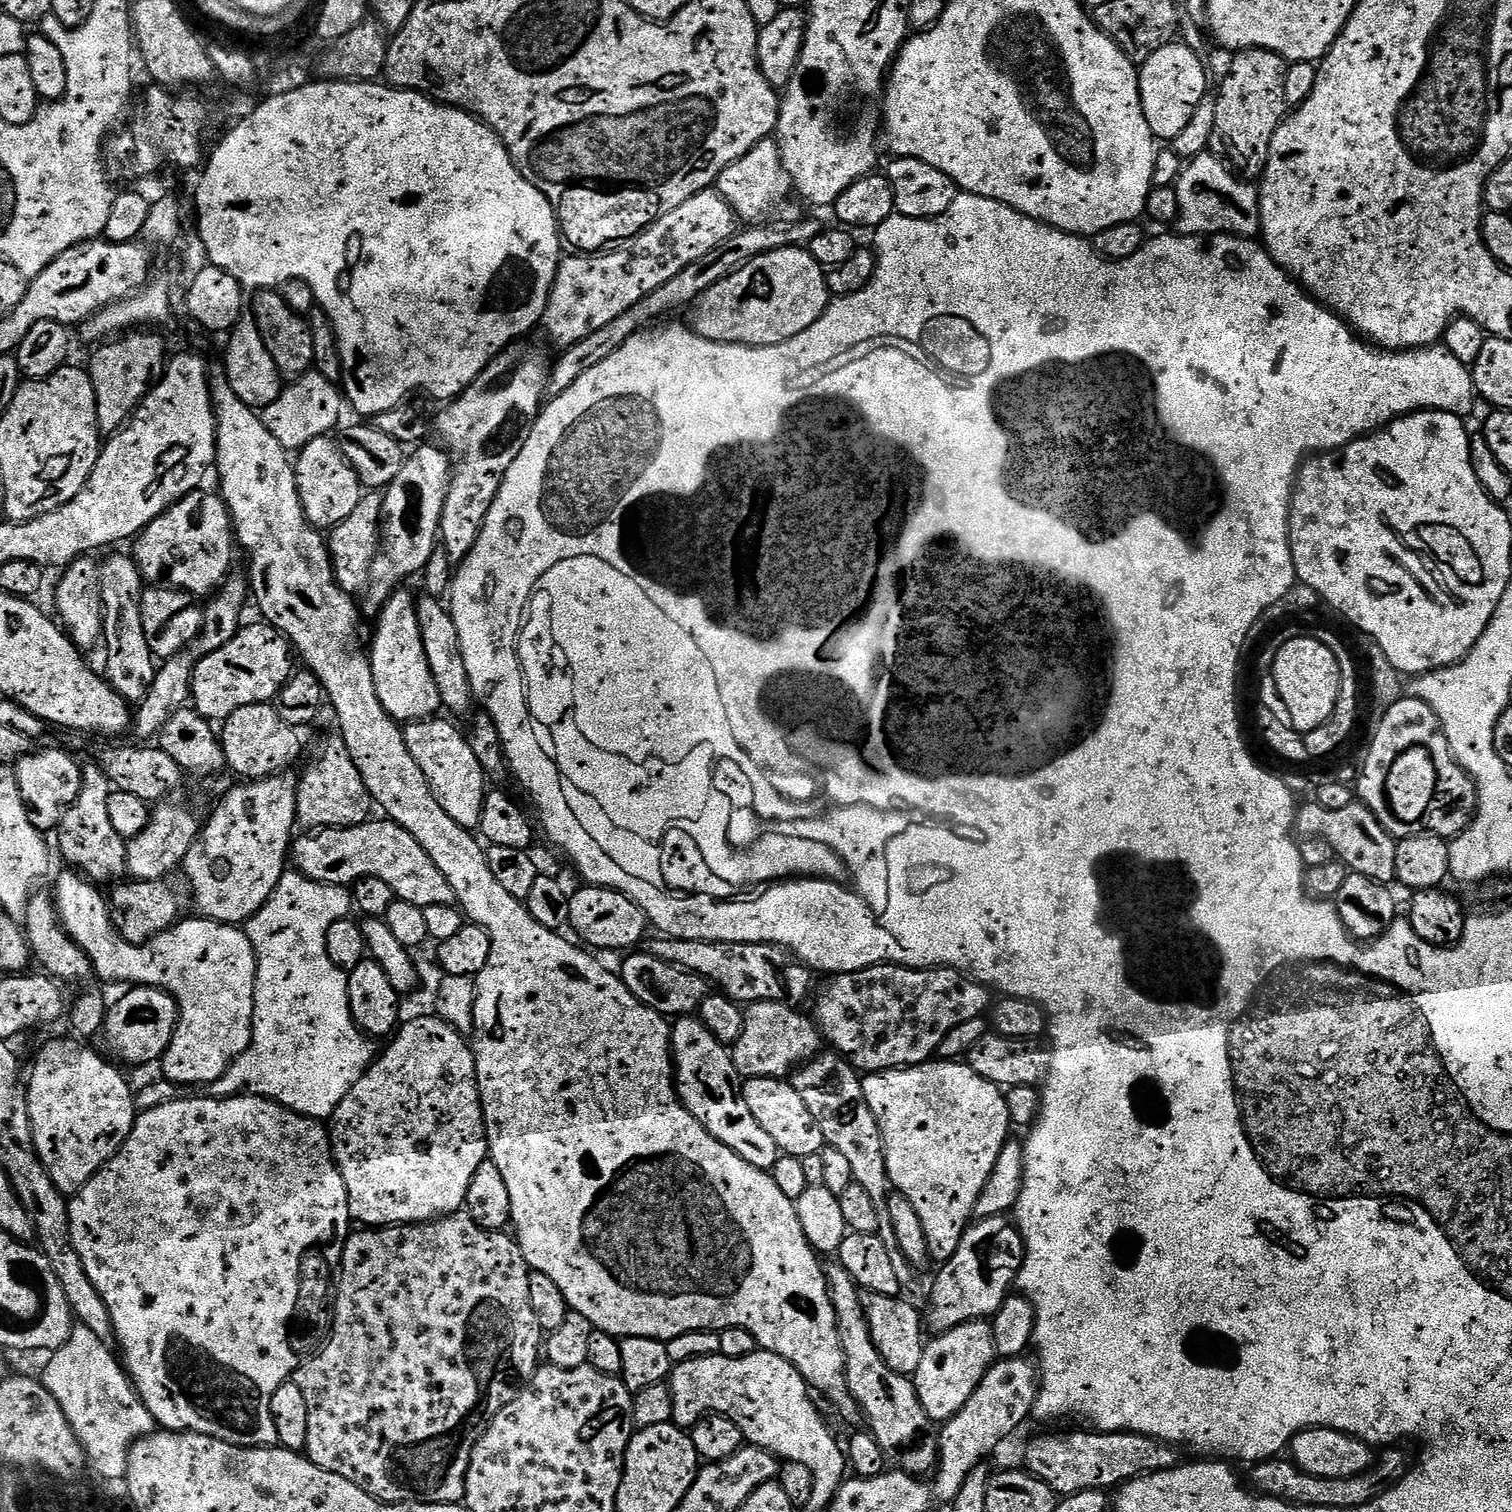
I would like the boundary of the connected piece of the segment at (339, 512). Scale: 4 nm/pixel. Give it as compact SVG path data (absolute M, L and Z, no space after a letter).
M331 435L314 438L294 460L304 513L315 528L321 530L331 530L354 514L354 506L358 506L362 495L359 474L342 454L339 443L332 439Z

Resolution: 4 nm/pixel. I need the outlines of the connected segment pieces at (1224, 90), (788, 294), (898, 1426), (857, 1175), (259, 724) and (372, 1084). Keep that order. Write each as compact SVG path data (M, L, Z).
M1241 48L1233 56L1220 92L1215 93L1214 134L1210 134L1208 146L1212 155L1220 157L1237 176L1252 182L1264 175L1277 118L1288 108L1283 84L1289 65L1283 56L1265 48Z
M807 247L779 248L754 258L746 266L710 286L710 290L706 290L695 305L694 331L702 338L719 344L748 344L751 348L765 348L786 342L794 338L794 334L802 334L802 330L814 326L814 322L818 322L818 318L822 318L822 314L828 309L829 303L830 293L825 269L821 268Z
M839 1262L827 1265L828 1293L834 1306L834 1314L838 1322L838 1334L844 1351L844 1373L848 1379L850 1394L856 1399L863 1419L868 1419L867 1431L882 1446L882 1450L894 1461L895 1467L901 1472L909 1472L911 1476L924 1478L937 1467L940 1458L940 1438L934 1421L928 1417L926 1410L922 1410L922 1402L918 1402L918 1390L909 1377L898 1374L886 1366L882 1354L878 1354L878 1346L874 1346L874 1338L870 1334L870 1326L866 1322L864 1307L860 1301L862 1289L854 1278Z
M824 1050L795 1069L791 1073L790 1083L794 1090L798 1090L802 1102L806 1102L810 1114L814 1114L814 1122L818 1122L818 1130L822 1130L825 1145L838 1150L848 1160L853 1181L862 1186L862 1190L866 1190L866 1195L870 1197L878 1214L878 1230L875 1234L885 1243L890 1263L894 1266L895 1277L898 1278L900 1287L900 1299L908 1304L927 1305L930 1296L926 1291L926 1284L920 1281L920 1276L916 1273L919 1271L908 1261L906 1254L898 1250L898 1240L894 1238L894 1222L890 1222L888 1209L890 1185L884 1157L884 1139L878 1122L866 1102L861 1073L835 1051Z
M271 703L242 706L230 714L228 720L223 721L218 732L220 745L224 747L224 763L229 769L240 775L245 781L262 780L266 776L275 776L289 771L288 767L300 756L300 735L297 729L280 717L278 710Z
M435 1014L420 1016L417 1020L401 1023L398 1031L391 1037L388 1049L377 1055L368 1071L342 1098L342 1102L334 1110L330 1118L330 1139L332 1141L332 1155L336 1157L336 1167L340 1169L342 1178L346 1182L346 1194L353 1221L357 1225L369 1228L387 1228L402 1224L423 1224L459 1213L464 1208L464 1199L470 1190L470 1178L482 1162L489 1159L488 1135L484 1133L484 1111L480 1105L480 1091L476 1085L476 1053L473 1045L460 1033L455 1032L448 1023Z

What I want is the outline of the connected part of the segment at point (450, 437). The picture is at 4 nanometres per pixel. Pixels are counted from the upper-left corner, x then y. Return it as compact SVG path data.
M516 342L499 352L478 374L478 378L470 387L465 388L436 416L434 432L437 432L444 441L446 449L454 467L452 482L448 485L446 506L442 510L440 519L439 543L447 550L453 565L460 565L474 550L474 542L478 542L478 534L484 525L486 514L500 493L504 476L510 470L514 458L522 450L528 437L528 429L536 423L542 405L546 400L548 390L548 376L552 373L550 356L540 348L523 348L523 343Z

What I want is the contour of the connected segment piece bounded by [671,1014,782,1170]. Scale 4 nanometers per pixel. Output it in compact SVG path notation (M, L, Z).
M695 1015L681 1016L671 1025L674 1083L678 1099L688 1113L718 1142L738 1154L750 1166L771 1170L781 1150L758 1126L758 1118L746 1106L742 1078L732 1061L732 1053Z

